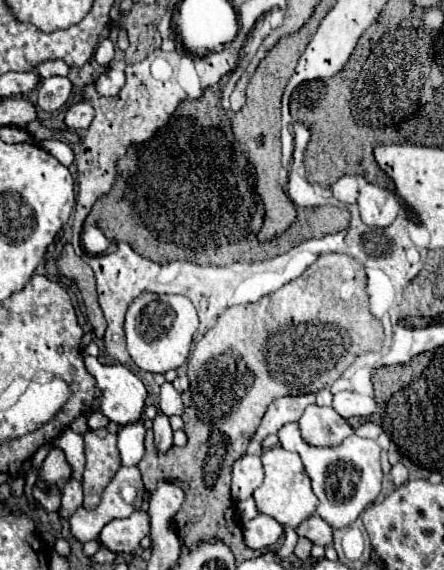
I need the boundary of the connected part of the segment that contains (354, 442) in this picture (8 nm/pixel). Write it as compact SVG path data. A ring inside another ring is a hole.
M297 422L285 424L279 432L279 442L285 450L297 452L305 464L305 470L311 478L313 492L319 498L317 514L331 526L331 528L345 528L357 520L357 516L369 506L381 492L381 464L379 464L379 454L381 448L375 440L359 438L357 434L347 436L341 444L331 444L331 446L313 446L307 444L299 432Z

